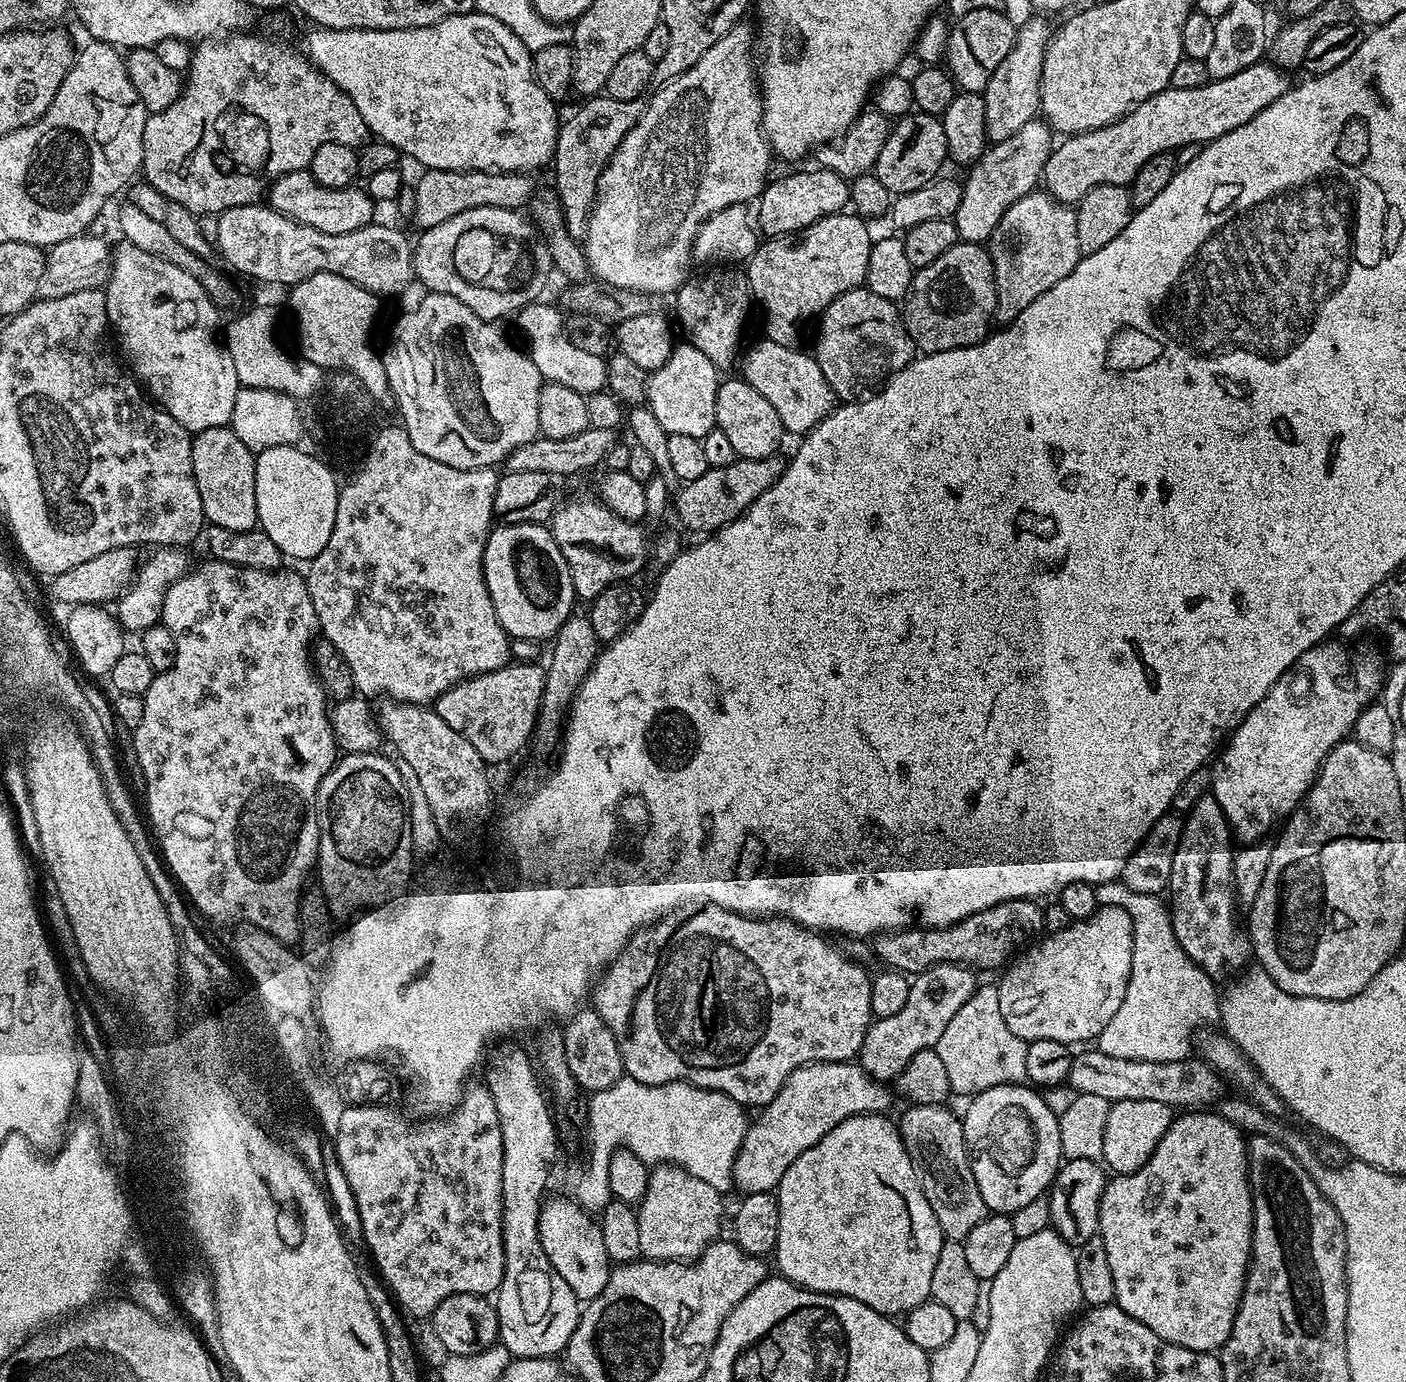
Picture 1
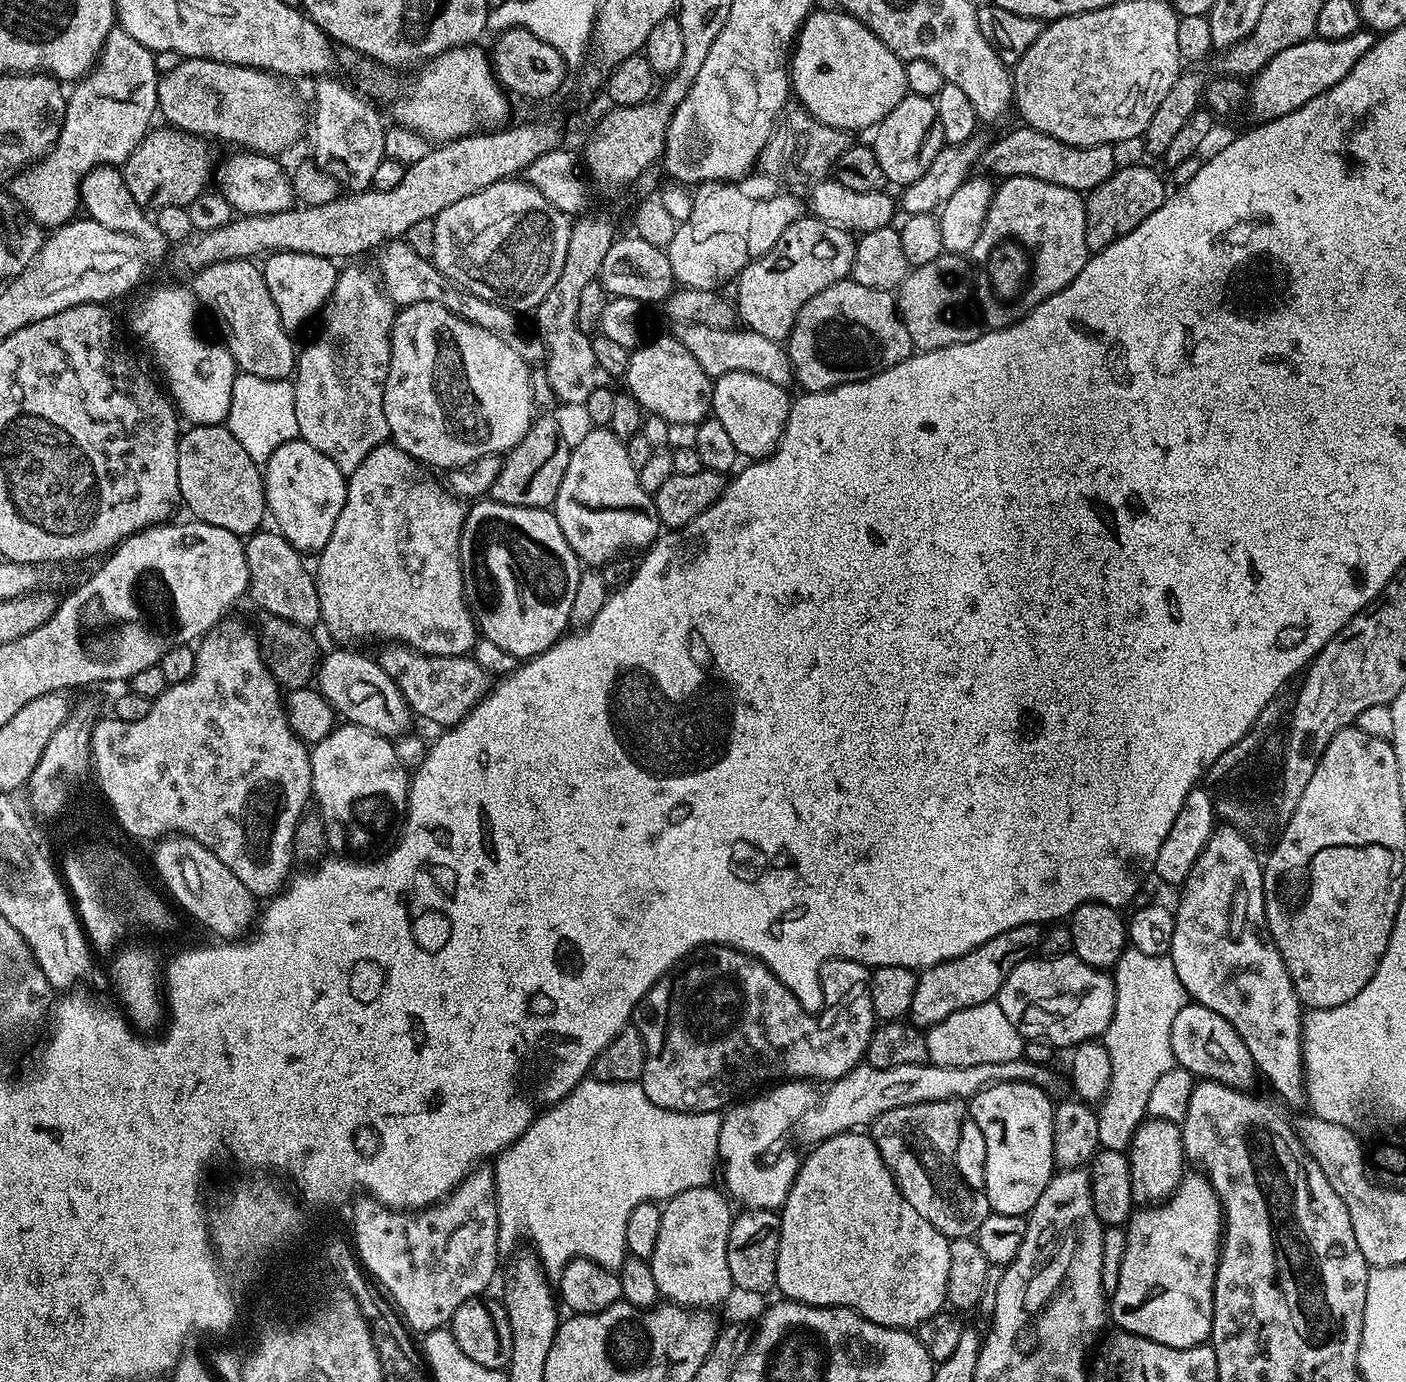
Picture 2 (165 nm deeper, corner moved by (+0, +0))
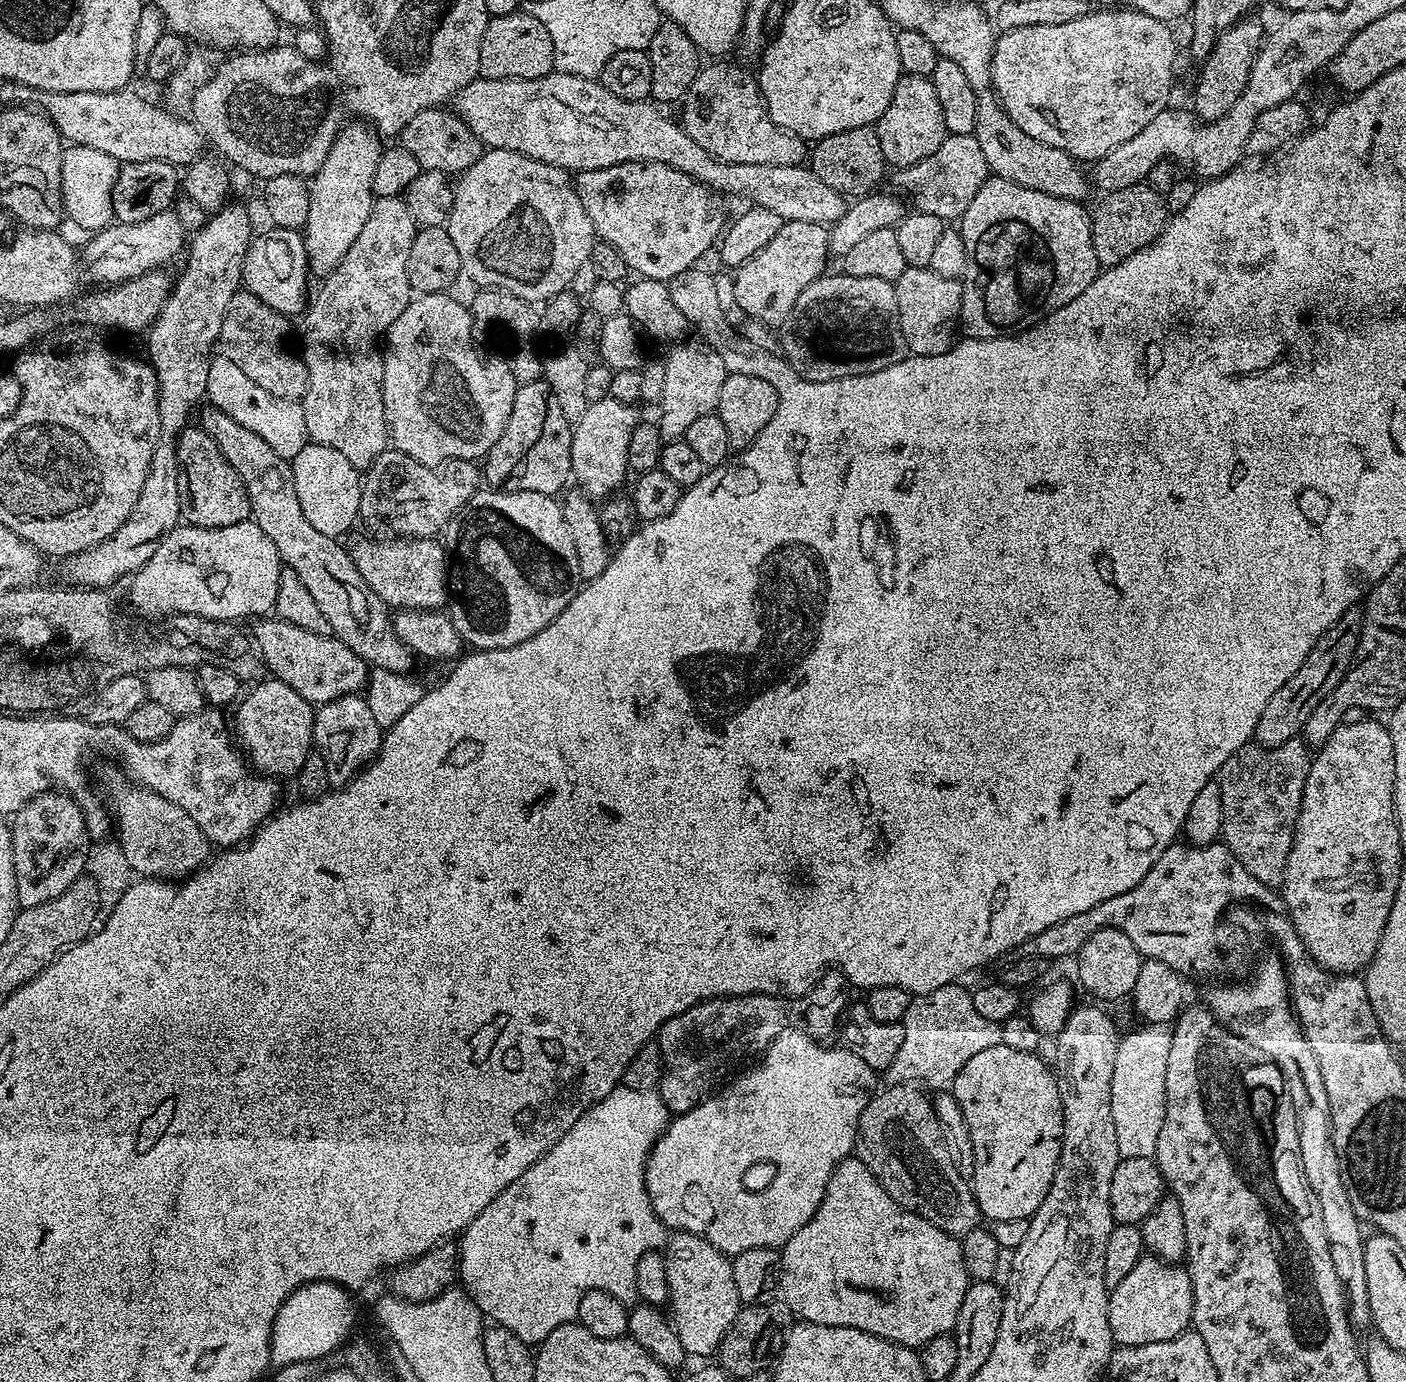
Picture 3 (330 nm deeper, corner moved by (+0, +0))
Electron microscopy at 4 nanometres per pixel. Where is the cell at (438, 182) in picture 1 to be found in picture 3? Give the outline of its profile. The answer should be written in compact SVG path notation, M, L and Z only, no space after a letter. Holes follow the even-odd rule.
M622 162L618 166L606 166L602 170L590 170L589 172L581 172L575 177L576 193L582 198L582 206L586 206L586 214L590 214L590 222L594 226L597 237L603 243L614 246L622 254L622 258L626 258L629 269L637 277L646 280L663 280L671 282L676 277L682 275L687 268L695 268L701 263L700 260L708 252L708 247L717 243L718 237L721 235L722 229L725 227L724 212L720 209L721 197L717 195L707 184L699 183L690 174L686 174L682 170L674 170L674 166L666 166L662 162Z

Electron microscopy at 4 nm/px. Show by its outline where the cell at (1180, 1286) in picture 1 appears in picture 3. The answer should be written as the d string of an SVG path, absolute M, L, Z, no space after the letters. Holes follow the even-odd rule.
M1151 1254L1144 1255L1123 1282L1118 1282L1118 1286L1110 1289L1108 1317L1112 1339L1120 1346L1146 1346L1150 1342L1166 1342L1189 1331L1192 1323L1192 1283L1187 1267L1177 1266L1167 1260L1158 1260Z

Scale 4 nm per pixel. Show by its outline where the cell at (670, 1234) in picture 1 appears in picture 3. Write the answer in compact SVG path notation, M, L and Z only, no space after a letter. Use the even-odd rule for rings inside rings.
M672 1232L669 1235L664 1252L666 1262L666 1286L668 1287L668 1304L672 1308L670 1320L674 1325L678 1338L682 1338L682 1346L689 1357L712 1356L720 1351L722 1338L726 1338L726 1330L734 1322L742 1307L738 1294L738 1286L734 1286L732 1260L716 1249L709 1240L695 1236L689 1232Z

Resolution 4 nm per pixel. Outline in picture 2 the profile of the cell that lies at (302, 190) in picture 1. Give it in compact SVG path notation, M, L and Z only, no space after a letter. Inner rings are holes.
M236 150L233 156L219 161L214 172L215 187L230 202L233 213L240 216L269 216L282 214L297 203L292 189L292 177L275 156L264 156L261 152Z

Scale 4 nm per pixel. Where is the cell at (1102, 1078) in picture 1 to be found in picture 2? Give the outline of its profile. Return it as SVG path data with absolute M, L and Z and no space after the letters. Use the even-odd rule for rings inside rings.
M1023 1058L1014 1062L986 1062L982 1066L938 1066L931 1062L875 1068L862 1062L850 1070L841 1080L833 1080L827 1085L828 1093L800 1119L798 1133L808 1146L815 1146L840 1132L851 1132L861 1126L871 1125L886 1110L898 1110L898 1106L910 1106L922 1102L942 1102L943 1100L971 1101L983 1088L1006 1082L1026 1082L1036 1084L1045 1090L1051 1089L1056 1076L1047 1064L1035 1064Z

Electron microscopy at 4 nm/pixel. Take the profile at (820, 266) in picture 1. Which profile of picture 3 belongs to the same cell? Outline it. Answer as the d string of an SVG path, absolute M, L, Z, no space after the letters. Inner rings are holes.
M793 220L781 223L778 234L774 234L770 243L762 246L762 250L758 250L758 254L754 254L754 258L741 268L735 269L736 281L732 284L732 292L736 295L737 306L745 312L743 315L761 320L765 326L787 325L802 290L825 275L827 268L824 267L830 261L829 235L829 229L823 224Z

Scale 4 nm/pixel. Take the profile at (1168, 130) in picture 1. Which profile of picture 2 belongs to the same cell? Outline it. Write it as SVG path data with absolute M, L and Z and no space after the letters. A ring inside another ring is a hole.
M1361 30L1350 34L1350 38L1322 40L1313 38L1298 42L1298 46L1290 46L1282 50L1262 71L1251 77L1250 87L1246 92L1246 108L1252 111L1253 121L1263 122L1282 118L1282 114L1290 114L1298 110L1298 106L1306 106L1310 98L1318 98L1330 86L1338 86L1350 70L1354 70L1354 62L1370 50L1374 42L1371 31Z

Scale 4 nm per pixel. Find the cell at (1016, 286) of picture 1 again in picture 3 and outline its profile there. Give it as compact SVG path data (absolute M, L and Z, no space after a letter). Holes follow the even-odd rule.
M992 176L982 186L982 190L978 190L978 194L974 194L974 202L970 202L970 206L966 206L963 216L958 221L958 231L962 242L966 246L966 254L968 255L968 265L962 277L962 310L960 318L962 328L964 328L969 337L973 340L989 340L990 338L998 338L999 336L1014 336L1017 332L1024 332L1028 328L1034 327L1037 322L1050 315L1051 312L1057 312L1059 308L1064 308L1070 302L1074 302L1076 298L1088 286L1094 282L1094 278L1100 275L1102 265L1098 262L1098 258L1094 254L1094 238L1092 237L1092 217L1089 209L1084 209L1085 205L1078 200L1067 200L1066 198L1054 198L1054 194L1042 194L1042 190L1030 190L1026 186L1018 186L1018 182L1010 182L1001 176Z

